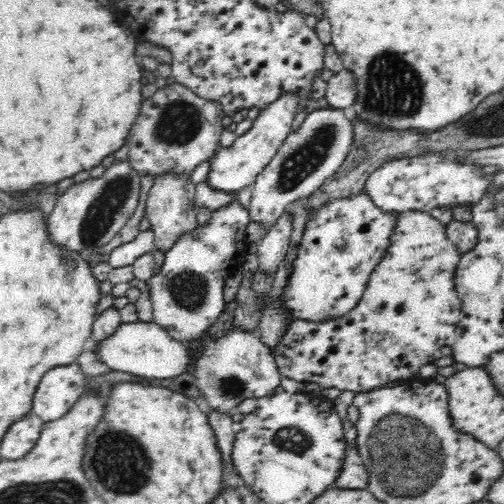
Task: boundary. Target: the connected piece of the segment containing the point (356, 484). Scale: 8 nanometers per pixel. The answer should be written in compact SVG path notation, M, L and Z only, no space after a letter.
M346 441L343 455L340 472L332 484L343 489L366 488L366 484L368 484L367 470L359 450L356 449L356 444Z

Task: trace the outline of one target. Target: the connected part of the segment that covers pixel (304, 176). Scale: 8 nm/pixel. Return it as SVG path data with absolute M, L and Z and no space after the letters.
M322 107L308 113L302 124L289 132L252 184L251 219L268 221L272 226L292 202L310 196L334 174L345 161L353 143L354 127L350 113L345 109Z

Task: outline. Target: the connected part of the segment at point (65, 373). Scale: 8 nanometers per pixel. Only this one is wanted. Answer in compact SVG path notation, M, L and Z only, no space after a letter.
M78 362L49 368L37 386L31 413L44 423L63 418L85 395L88 380Z

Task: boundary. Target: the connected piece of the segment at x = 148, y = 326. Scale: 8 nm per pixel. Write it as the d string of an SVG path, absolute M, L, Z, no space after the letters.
M154 321L120 323L113 334L98 342L91 342L90 347L100 361L120 374L128 372L148 378L172 378L186 373L187 370L188 349Z

